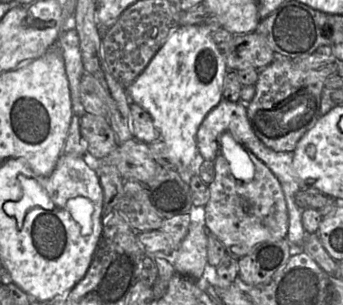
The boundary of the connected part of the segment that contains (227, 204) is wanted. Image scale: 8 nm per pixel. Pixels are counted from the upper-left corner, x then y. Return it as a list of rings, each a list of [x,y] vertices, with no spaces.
[[[246,150],[254,165],[254,176],[251,180],[242,181],[233,176],[225,157],[219,153],[214,160],[215,177],[208,184],[209,199],[204,206],[205,228],[216,236],[224,245],[227,254],[237,259],[249,254],[257,245],[266,242],[286,239],[288,232],[288,213],[282,187],[272,171],[250,150]]]

